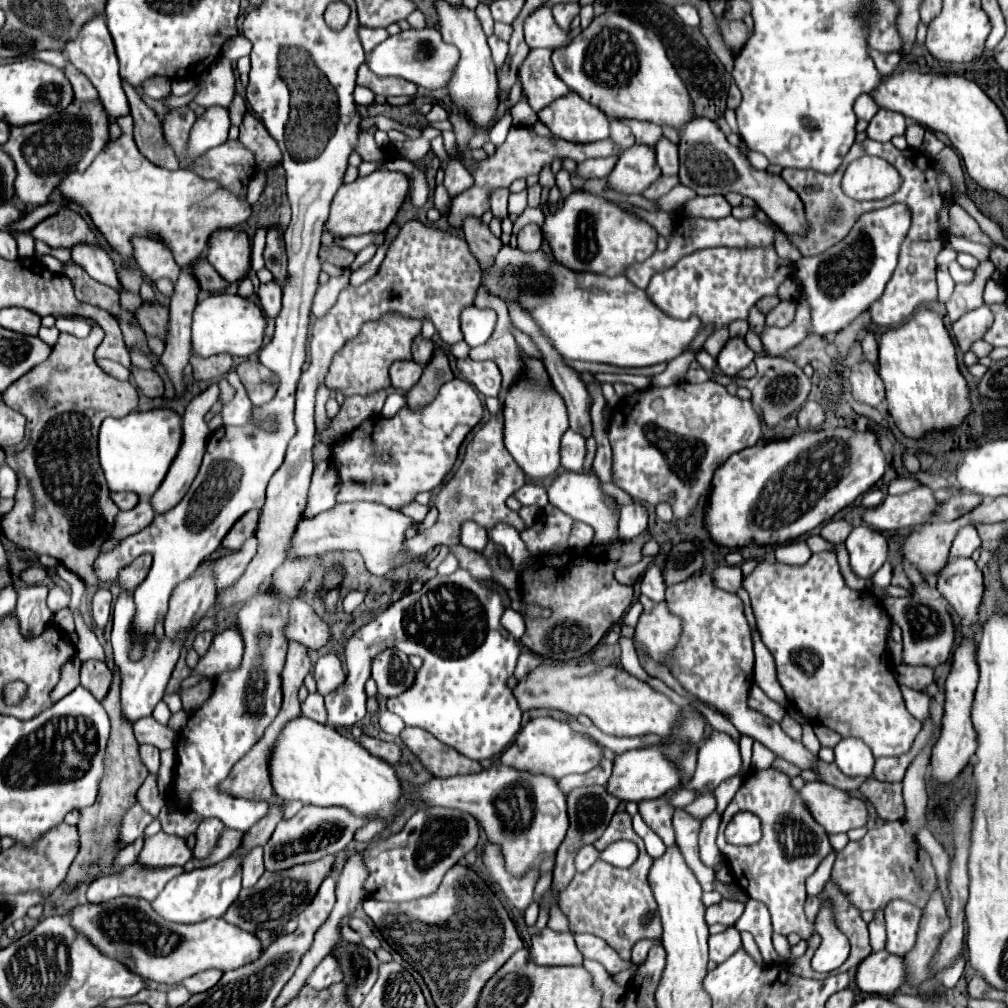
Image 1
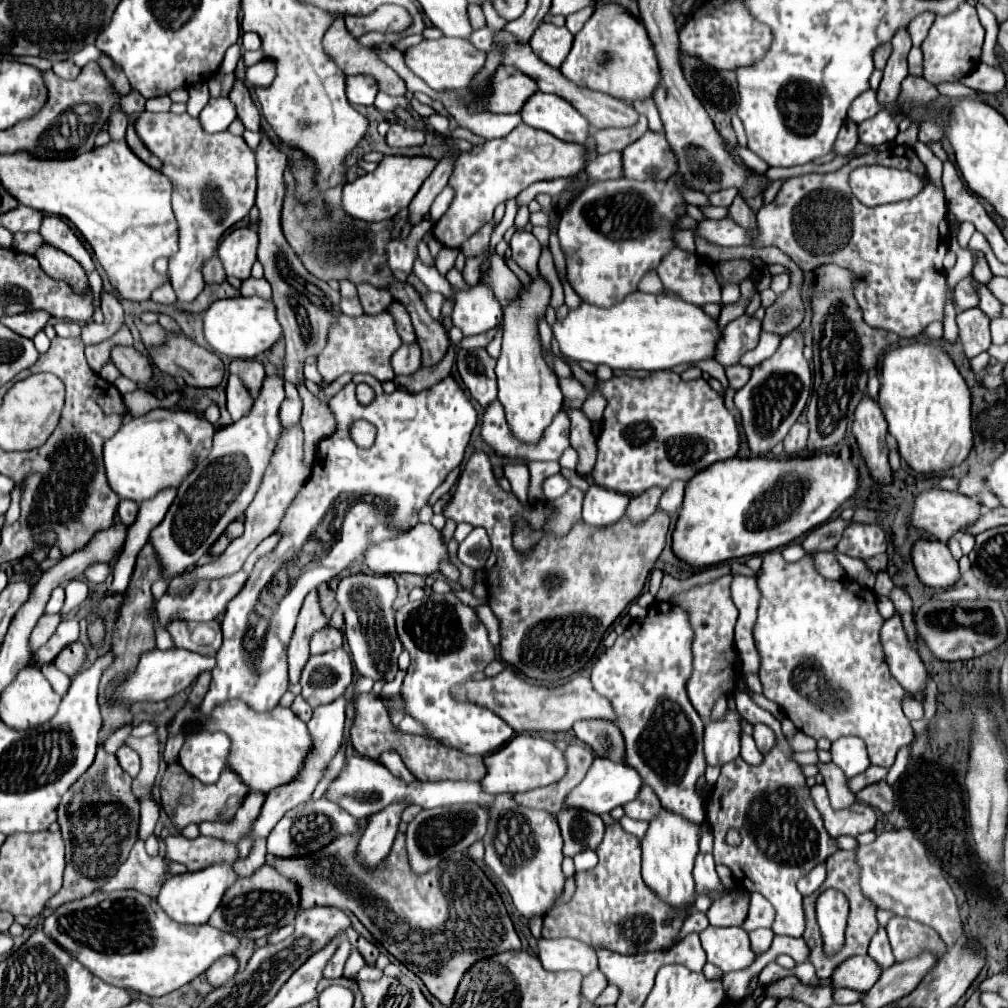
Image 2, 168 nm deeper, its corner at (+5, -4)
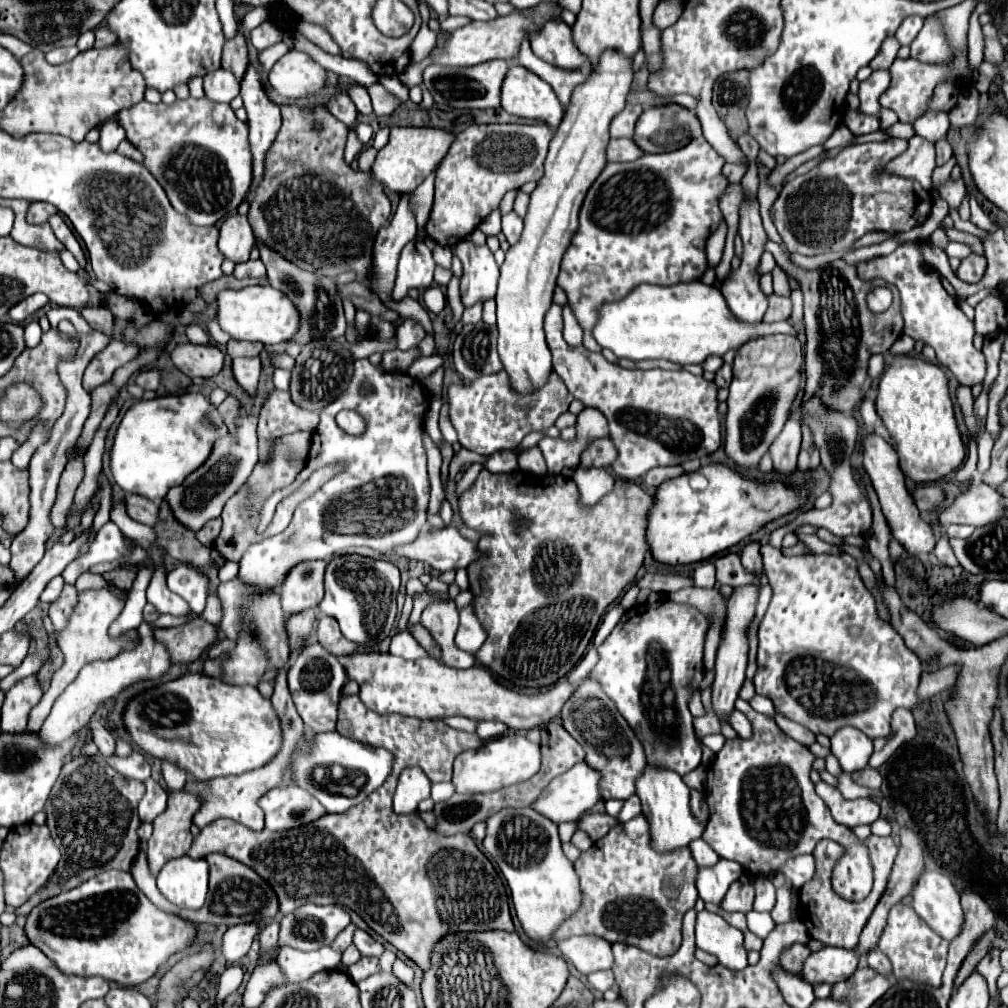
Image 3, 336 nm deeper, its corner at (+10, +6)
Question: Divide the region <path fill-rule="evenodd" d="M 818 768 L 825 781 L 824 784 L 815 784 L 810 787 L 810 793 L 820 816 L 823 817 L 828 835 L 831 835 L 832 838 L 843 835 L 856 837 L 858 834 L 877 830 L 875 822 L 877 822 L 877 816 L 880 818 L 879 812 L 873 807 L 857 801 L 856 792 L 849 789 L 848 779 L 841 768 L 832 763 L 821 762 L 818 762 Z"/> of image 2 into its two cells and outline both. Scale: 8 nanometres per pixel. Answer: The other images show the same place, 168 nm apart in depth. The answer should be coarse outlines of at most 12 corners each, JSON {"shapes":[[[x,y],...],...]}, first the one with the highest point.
{"shapes":[[[818,762],[835,810],[857,801],[841,768]],[[824,784],[810,793],[832,838],[877,830],[880,814],[856,801],[835,810]]]}

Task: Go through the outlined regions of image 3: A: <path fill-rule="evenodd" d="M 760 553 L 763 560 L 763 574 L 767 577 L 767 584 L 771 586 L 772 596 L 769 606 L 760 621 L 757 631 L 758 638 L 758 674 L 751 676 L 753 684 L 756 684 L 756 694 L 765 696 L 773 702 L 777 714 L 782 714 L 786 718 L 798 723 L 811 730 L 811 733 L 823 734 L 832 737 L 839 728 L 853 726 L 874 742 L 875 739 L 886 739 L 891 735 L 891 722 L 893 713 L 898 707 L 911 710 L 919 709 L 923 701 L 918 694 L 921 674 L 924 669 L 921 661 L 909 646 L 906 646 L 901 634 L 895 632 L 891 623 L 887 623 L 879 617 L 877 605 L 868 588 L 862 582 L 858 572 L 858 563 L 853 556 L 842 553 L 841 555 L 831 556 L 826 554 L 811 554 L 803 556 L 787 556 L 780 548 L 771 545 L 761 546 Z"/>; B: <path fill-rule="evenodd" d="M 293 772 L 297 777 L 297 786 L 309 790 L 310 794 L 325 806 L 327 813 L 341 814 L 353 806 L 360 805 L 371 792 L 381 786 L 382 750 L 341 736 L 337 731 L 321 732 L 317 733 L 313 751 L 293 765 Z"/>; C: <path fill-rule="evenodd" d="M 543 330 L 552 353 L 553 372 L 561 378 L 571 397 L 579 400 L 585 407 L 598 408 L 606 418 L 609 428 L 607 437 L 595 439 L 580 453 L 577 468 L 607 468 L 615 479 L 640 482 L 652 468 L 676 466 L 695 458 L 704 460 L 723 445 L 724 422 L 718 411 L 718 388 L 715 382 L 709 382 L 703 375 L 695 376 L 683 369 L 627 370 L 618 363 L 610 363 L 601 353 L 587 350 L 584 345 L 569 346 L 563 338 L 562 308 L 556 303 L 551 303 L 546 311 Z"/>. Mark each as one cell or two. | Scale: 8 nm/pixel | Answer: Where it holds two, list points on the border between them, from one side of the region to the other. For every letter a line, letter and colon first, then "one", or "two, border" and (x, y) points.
A: one
B: one
C: two, border (607, 436), (613, 444), (615, 451), (614, 459), (607, 467)

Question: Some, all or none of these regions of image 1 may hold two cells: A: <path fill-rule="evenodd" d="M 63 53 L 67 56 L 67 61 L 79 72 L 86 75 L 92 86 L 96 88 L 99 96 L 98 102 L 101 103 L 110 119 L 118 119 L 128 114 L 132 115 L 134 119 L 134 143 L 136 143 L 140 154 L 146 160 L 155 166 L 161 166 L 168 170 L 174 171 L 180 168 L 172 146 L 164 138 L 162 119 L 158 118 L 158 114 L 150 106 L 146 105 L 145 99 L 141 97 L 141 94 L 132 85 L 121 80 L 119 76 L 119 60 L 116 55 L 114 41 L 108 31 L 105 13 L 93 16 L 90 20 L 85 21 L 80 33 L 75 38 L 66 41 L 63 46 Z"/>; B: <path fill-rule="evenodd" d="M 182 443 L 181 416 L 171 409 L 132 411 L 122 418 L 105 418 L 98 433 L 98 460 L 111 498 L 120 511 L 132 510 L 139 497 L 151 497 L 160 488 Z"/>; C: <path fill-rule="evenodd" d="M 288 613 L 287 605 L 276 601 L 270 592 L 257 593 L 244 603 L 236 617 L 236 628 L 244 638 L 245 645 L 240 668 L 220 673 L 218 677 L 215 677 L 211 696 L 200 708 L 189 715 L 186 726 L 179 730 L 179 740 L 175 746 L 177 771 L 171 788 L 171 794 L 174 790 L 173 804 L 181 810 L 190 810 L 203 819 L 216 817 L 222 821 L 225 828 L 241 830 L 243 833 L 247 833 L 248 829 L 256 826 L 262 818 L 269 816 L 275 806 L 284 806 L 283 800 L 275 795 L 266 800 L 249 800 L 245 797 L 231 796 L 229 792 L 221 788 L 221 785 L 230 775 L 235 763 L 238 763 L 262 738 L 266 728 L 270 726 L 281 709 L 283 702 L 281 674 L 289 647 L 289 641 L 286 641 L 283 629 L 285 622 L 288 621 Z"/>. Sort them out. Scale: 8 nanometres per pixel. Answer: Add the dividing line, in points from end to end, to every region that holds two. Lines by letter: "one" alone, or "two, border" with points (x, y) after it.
A: two, border (123, 81), (122, 87), (130, 113)
B: two, border (111, 493), (113, 491), (131, 491), (139, 496)
C: one

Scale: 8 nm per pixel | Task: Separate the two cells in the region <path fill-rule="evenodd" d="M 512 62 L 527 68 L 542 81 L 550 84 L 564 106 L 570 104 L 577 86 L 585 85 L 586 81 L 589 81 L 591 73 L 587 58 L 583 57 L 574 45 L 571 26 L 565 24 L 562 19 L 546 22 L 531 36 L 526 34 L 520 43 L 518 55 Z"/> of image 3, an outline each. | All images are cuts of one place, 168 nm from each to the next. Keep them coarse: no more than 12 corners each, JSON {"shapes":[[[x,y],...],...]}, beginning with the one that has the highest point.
{"shapes":[[[546,22],[530,39],[534,54],[572,70],[588,64],[571,26]],[[526,34],[513,63],[550,84],[568,106],[577,86],[589,81],[589,64],[572,70],[538,58]]]}

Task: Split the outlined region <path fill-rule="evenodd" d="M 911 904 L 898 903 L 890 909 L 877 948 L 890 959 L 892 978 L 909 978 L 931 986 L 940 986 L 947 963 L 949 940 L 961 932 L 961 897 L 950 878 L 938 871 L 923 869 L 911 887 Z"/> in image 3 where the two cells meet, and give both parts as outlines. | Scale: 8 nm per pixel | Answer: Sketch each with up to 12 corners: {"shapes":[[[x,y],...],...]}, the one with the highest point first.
{"shapes":[[[923,869],[912,909],[941,938],[961,932],[961,897],[950,878]],[[912,905],[890,909],[877,948],[892,978],[940,986],[949,941]]]}

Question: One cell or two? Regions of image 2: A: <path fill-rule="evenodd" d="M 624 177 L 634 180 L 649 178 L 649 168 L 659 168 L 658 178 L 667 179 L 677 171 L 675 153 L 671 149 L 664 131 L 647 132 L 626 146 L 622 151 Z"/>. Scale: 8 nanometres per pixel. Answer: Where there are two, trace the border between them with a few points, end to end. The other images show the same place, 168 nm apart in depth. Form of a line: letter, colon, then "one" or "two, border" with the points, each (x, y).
A: one

